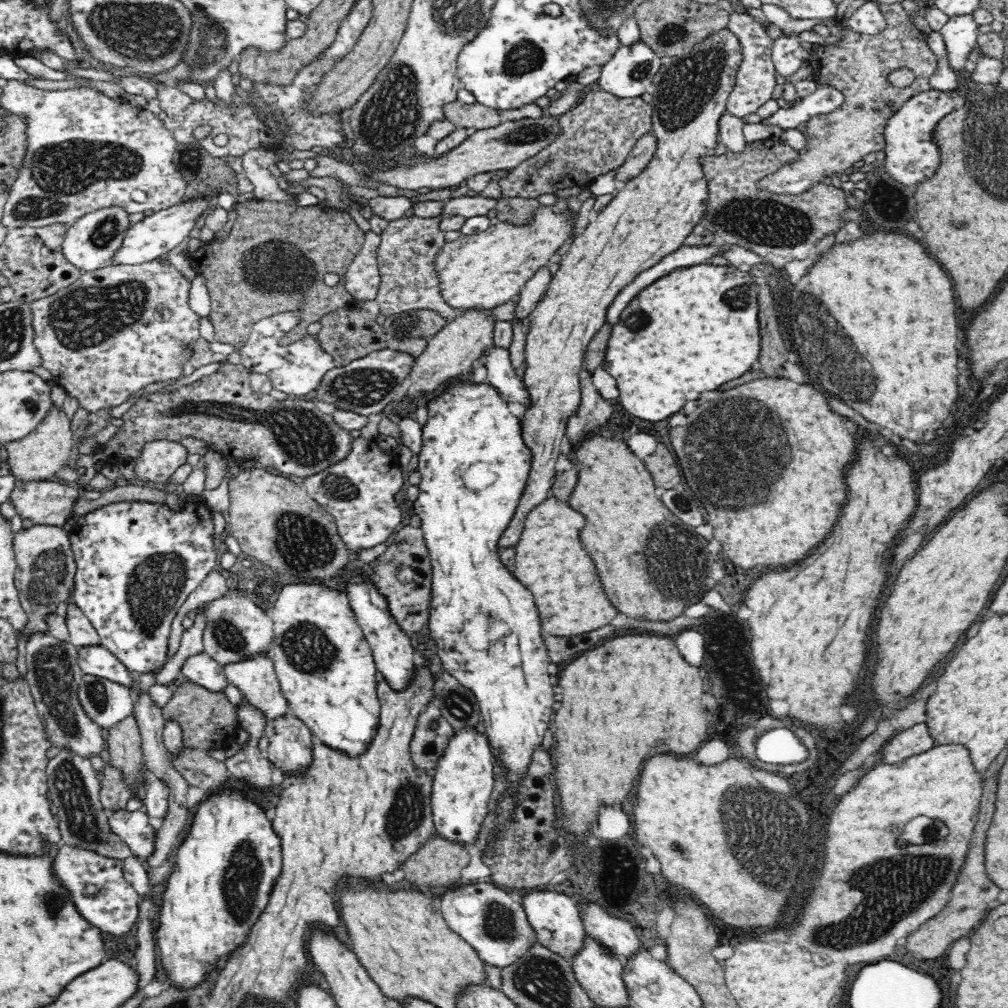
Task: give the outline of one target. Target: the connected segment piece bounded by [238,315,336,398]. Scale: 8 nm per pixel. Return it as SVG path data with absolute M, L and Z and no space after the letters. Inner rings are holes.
M276 315L269 316L253 324L251 334L262 334L262 336L249 336L246 345L238 350L241 356L241 363L250 371L269 376L273 388L285 392L289 397L296 396L305 398L306 394L316 390L320 380L328 370L336 366L333 356L322 350L317 341L318 336L306 336L286 346L278 345L278 342L272 338L274 328L264 326L264 324L274 324L270 318L276 318ZM258 340L258 342L256 342Z

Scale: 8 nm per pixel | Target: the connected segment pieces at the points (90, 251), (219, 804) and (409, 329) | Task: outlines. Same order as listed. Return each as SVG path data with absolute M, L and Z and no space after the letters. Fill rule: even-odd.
M118 205L89 212L67 227L62 252L70 263L81 272L96 272L112 265L111 258L121 247L126 231L131 227L128 212Z
M220 789L198 804L190 831L176 852L176 863L166 879L166 890L155 930L162 966L174 987L194 988L205 974L222 968L234 951L246 940L250 928L266 908L275 881L282 870L282 847L264 810L246 798L242 790Z
M430 309L396 313L385 318L383 330L388 338L407 339L438 334L446 327L447 320Z

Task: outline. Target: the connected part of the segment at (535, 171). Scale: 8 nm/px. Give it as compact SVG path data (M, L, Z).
M591 90L582 96L581 102L576 103L569 111L561 114L557 117L561 128L561 133L554 139L544 150L541 150L536 156L526 159L521 162L516 168L508 171L508 176L502 176L502 178L496 178L500 185L503 196L502 197L522 197L522 198L537 198L540 194L553 194L553 190L560 190L562 188L572 188L572 186L587 187L597 176L600 174L606 174L610 170L616 170L626 160L626 157L630 154L630 151L634 148L635 142L647 132L652 131L652 115L653 106L651 103L646 103L642 100L642 97L636 99L620 99L617 96L602 90Z

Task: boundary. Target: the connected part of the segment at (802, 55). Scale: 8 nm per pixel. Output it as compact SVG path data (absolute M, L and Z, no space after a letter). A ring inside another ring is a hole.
M781 34L781 37L773 42L771 59L775 64L777 74L790 78L804 64L804 60L809 60L811 49L808 50L800 47L800 43L799 34Z

